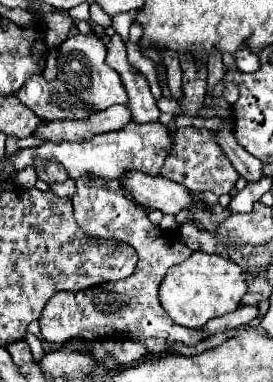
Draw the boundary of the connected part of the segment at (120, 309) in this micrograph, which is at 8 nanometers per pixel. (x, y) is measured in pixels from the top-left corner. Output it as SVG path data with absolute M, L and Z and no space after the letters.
M79 179L77 195L73 197L73 209L75 219L87 237L127 243L137 251L139 263L133 275L117 283L111 281L83 291L55 293L39 317L41 337L59 345L77 335L87 339L137 341L155 353L165 353L167 343L181 341L185 345L195 345L197 341L203 341L203 331L173 323L159 303L159 285L167 269L175 263L183 263L193 253L189 247L185 247L181 235L177 231L161 231L157 225L153 225L147 219L147 211L125 195L119 181L89 183L89 179Z

